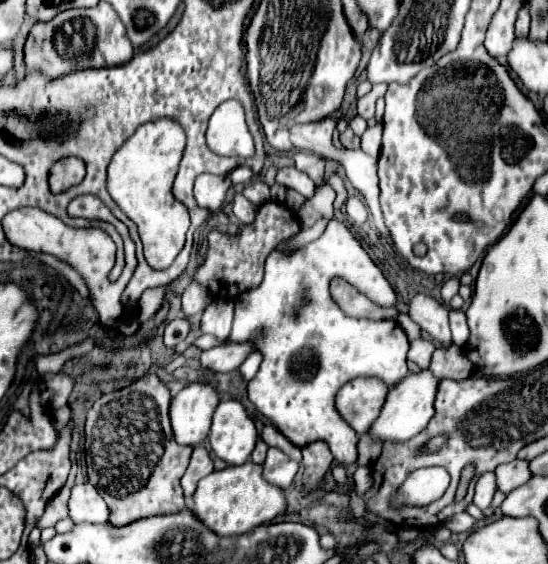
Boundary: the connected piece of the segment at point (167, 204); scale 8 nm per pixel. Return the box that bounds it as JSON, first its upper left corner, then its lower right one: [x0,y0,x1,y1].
[108,118,190,270]

